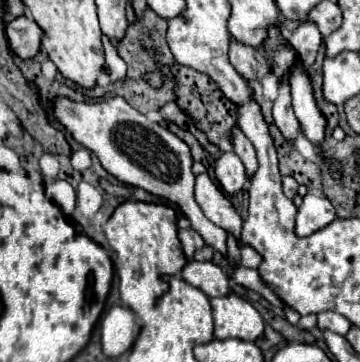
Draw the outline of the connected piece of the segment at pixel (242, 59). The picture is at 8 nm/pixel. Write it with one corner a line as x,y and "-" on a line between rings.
234,39
230,43
230,63
246,81
264,79
270,73
270,65
262,49
246,47

